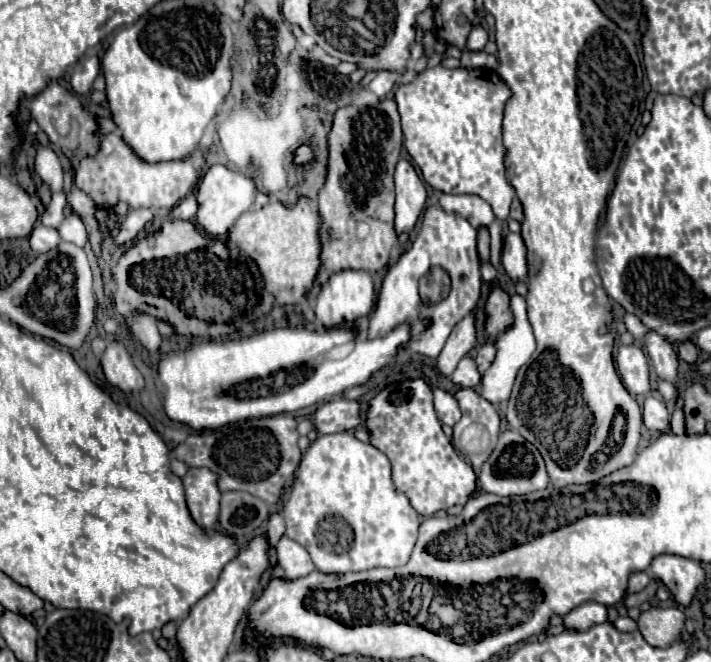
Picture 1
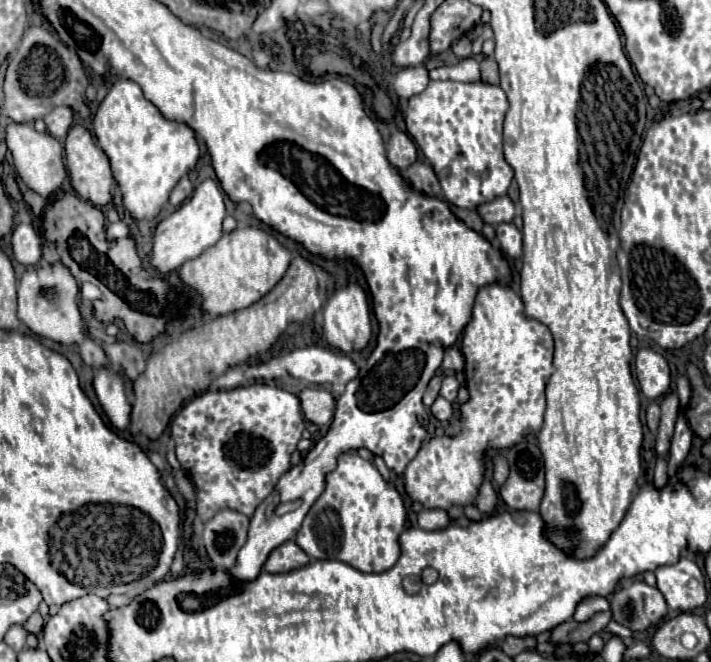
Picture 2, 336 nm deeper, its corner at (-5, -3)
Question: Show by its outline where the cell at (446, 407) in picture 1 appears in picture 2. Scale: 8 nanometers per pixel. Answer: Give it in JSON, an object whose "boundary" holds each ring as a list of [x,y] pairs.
{"boundary":[[[439,396],[437,402],[431,406],[431,412],[433,412],[433,416],[435,416],[437,420],[445,422],[445,420],[451,420],[451,416],[453,416],[453,406],[451,406],[449,400],[445,400],[445,398]]]}

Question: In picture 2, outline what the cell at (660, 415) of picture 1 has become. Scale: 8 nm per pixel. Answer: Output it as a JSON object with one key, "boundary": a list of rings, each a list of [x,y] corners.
{"boundary":[[[651,402],[647,406],[647,426],[653,434],[657,432],[657,426],[659,426],[659,404],[657,402]]]}

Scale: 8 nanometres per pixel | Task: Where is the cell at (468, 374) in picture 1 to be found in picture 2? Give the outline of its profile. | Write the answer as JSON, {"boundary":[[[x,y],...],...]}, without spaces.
{"boundary":[[[447,376],[447,378],[443,380],[443,386],[441,386],[441,396],[447,398],[449,402],[455,402],[455,400],[457,400],[457,392],[459,392],[461,386],[465,386],[465,384],[459,382],[459,380],[453,378],[453,376]]]}

